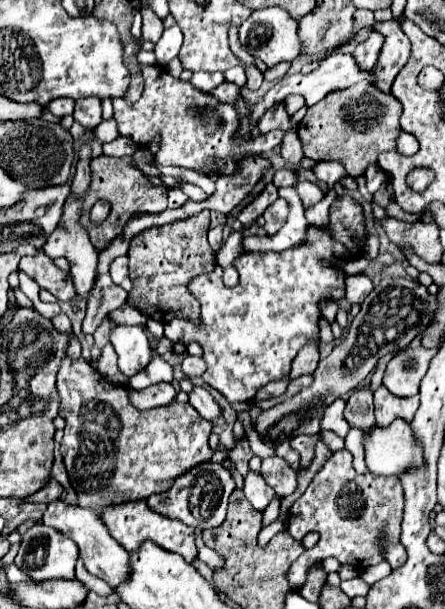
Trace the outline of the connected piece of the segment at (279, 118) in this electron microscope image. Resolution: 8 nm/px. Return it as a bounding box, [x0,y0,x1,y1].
[259,104,293,134]

